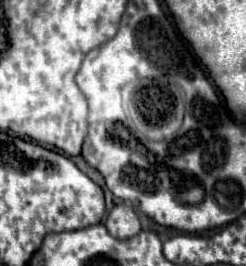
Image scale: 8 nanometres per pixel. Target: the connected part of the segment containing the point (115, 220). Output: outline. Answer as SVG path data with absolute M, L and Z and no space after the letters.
M116 205L104 225L108 233L116 239L130 239L140 233L140 219L128 205Z

